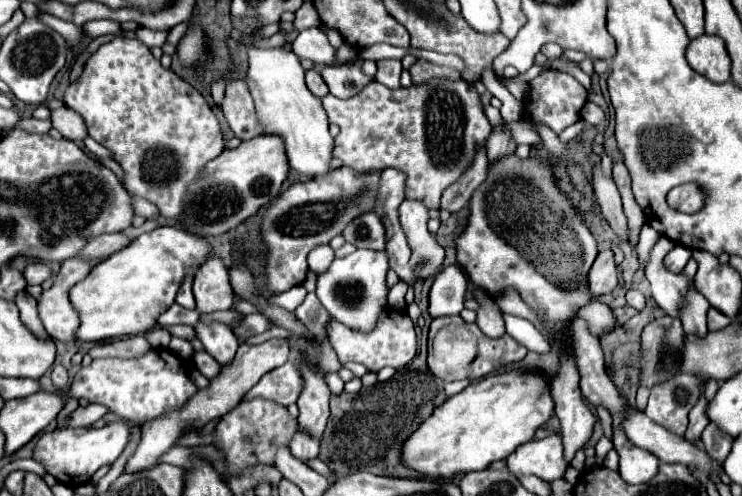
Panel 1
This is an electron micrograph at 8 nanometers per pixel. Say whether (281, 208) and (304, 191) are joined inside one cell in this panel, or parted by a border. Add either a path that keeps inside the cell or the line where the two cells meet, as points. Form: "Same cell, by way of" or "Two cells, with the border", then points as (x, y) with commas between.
Same cell, by way of (292, 198)

